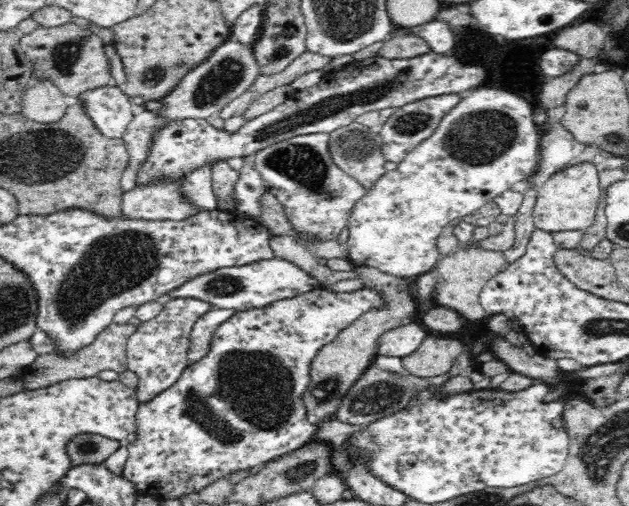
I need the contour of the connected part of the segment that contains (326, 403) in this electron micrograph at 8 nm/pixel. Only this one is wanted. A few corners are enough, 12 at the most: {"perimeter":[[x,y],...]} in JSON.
{"perimeter":[[357,266],[388,308],[359,317],[324,345],[303,393],[307,422],[333,418],[373,365],[383,333],[419,309],[412,280]]}

